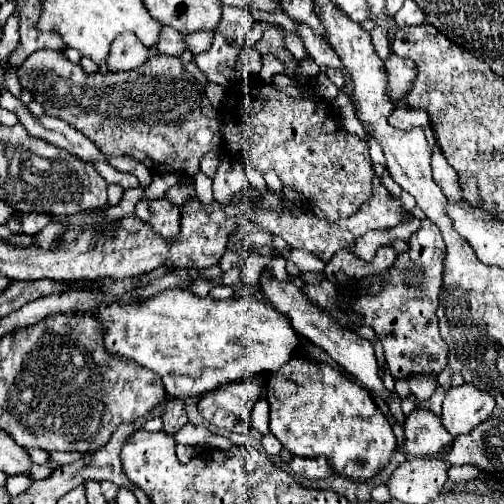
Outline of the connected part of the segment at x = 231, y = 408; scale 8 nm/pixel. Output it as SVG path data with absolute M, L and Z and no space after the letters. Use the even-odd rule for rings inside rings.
M254 380L234 382L206 392L198 400L200 416L224 430L248 434L252 428L250 412L260 400L262 388Z

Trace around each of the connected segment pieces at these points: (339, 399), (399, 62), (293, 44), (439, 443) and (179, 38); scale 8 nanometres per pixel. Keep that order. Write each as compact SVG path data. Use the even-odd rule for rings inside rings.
M292 358L278 374L270 374L266 388L270 432L292 454L302 458L326 456L338 476L356 484L370 482L390 464L390 456L396 450L390 422L374 404L372 396L334 366Z
M390 54L386 60L386 72L388 72L388 82L390 82L390 96L394 100L404 100L408 92L412 90L414 78L418 74L416 64L408 58L400 58L396 54Z
M288 34L288 36L286 36L286 46L288 46L288 50L290 50L294 56L298 56L298 60L304 60L304 58L310 56L308 50L304 48L304 42L302 42L296 34Z
M418 408L406 418L406 444L400 450L414 456L436 454L450 446L452 440L438 414Z
M168 26L162 28L162 38L158 42L158 52L170 54L170 56L180 56L186 48L188 46L186 46L186 40L184 40L182 32L178 32L174 28L168 28Z

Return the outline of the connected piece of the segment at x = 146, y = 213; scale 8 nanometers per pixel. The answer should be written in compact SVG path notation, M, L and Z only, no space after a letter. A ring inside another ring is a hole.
M140 200L136 204L134 216L146 222L156 234L166 240L174 240L180 234L180 208L170 200Z

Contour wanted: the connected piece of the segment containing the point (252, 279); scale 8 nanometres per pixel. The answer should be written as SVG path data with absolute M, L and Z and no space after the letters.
M248 255L247 257L248 258L245 259L244 266L242 267L241 281L244 284L254 286L259 283L260 272L262 268L264 268L264 266L268 266L268 261L271 261L272 259L265 258L260 255Z

